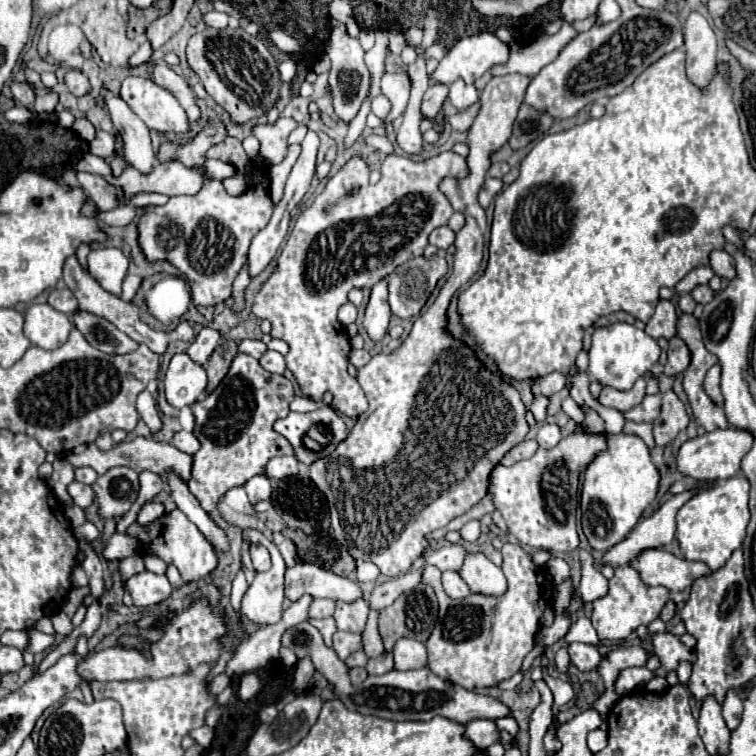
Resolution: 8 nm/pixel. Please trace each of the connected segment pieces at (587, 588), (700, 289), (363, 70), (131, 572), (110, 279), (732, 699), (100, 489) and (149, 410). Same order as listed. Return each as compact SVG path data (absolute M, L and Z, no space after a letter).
M580 550L580 564L582 564L582 580L580 580L580 594L584 602L594 602L598 596L606 594L608 580L596 568L594 556L588 550Z
M696 286L690 294L692 294L692 298L694 298L698 304L708 304L708 302L714 298L714 292L710 290L710 286Z
M340 30L332 32L330 38L330 60L332 60L332 68L330 68L330 78L328 78L328 86L330 86L330 94L332 94L332 102L334 102L334 112L342 122L352 122L362 106L362 102L366 100L368 92L370 92L370 72L364 64L364 50L360 46L360 42L356 38L344 36Z
M134 554L134 556L130 556L130 558L124 558L124 560L120 560L120 566L118 566L118 570L120 570L122 584L126 584L126 580L128 580L128 578L132 578L132 576L136 576L136 574L140 574L140 572L146 572L146 566L144 566L144 560L142 560L142 556Z
M98 248L88 254L90 276L110 294L122 294L122 280L128 270L128 258L118 248Z
M730 688L726 692L726 698L722 702L722 716L724 716L730 730L734 730L738 726L738 720L742 714L742 702L744 702L744 698L734 688Z
M112 468L92 484L98 512L104 520L124 516L138 496L138 474L132 468Z
M144 390L144 392L138 396L136 410L138 410L140 418L146 422L150 434L156 434L156 432L162 428L162 420L160 420L160 412L158 412L156 400L152 398L152 394L150 394L148 390Z

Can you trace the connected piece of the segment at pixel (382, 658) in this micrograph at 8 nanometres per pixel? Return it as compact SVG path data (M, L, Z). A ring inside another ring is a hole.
M382 652L378 658L370 658L368 664L366 664L368 674L384 674L384 672L388 672L392 668L394 668L392 652Z

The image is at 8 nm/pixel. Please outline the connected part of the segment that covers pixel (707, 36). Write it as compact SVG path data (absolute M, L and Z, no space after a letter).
M692 12L684 24L684 50L688 78L704 88L714 76L716 34L708 20L698 12Z

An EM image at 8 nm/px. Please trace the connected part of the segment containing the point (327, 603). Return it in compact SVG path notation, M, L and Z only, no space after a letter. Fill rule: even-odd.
M318 598L318 600L312 602L308 616L310 616L310 618L328 618L328 616L334 614L334 608L336 608L336 602L334 602L334 600Z

